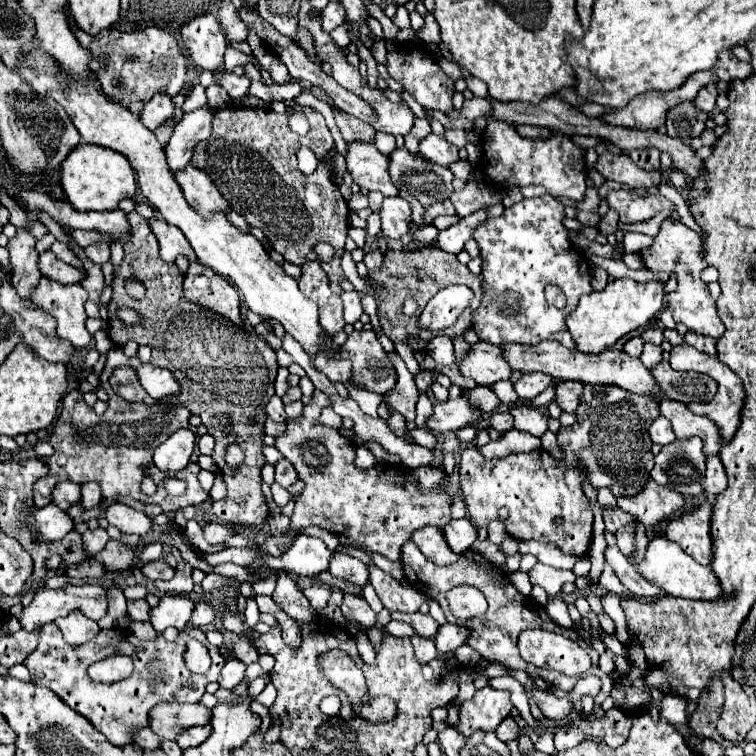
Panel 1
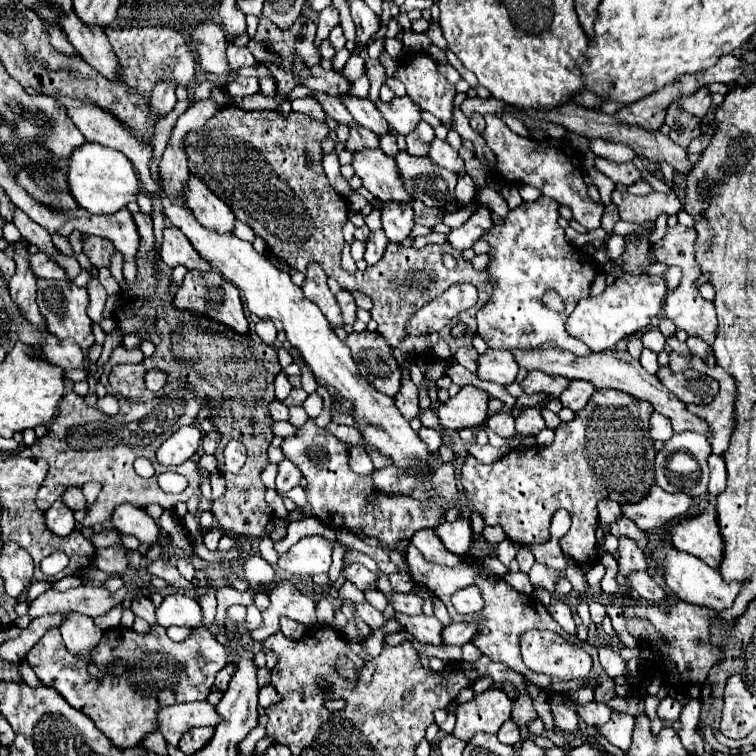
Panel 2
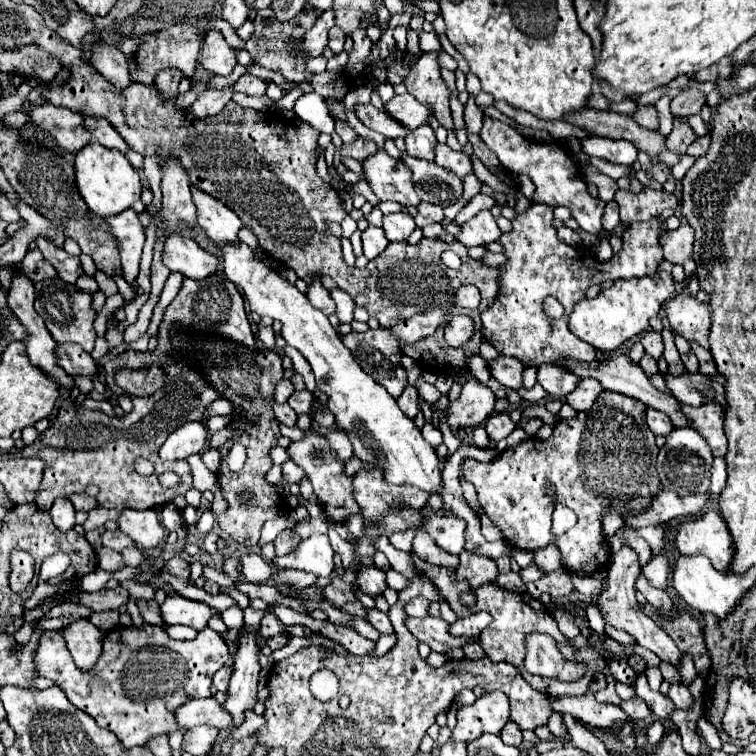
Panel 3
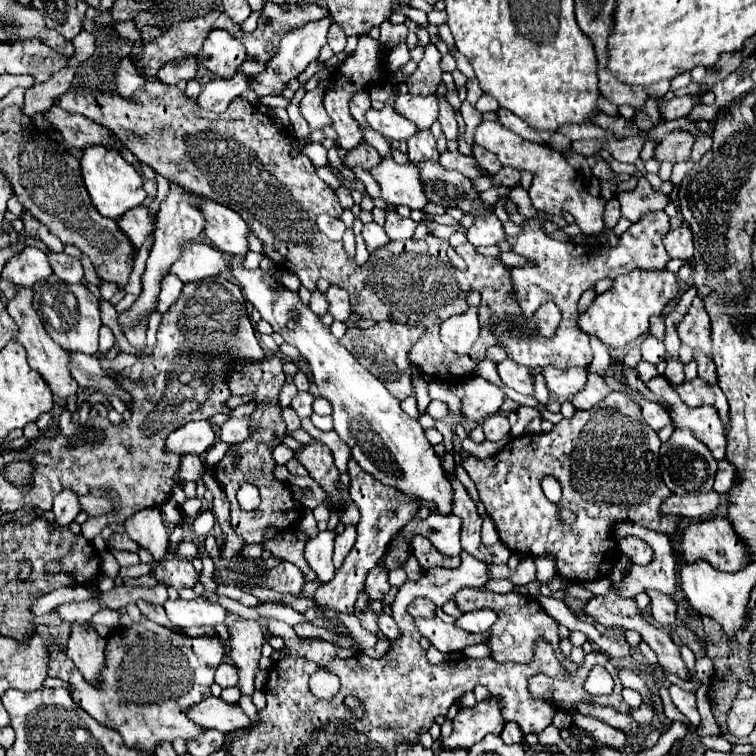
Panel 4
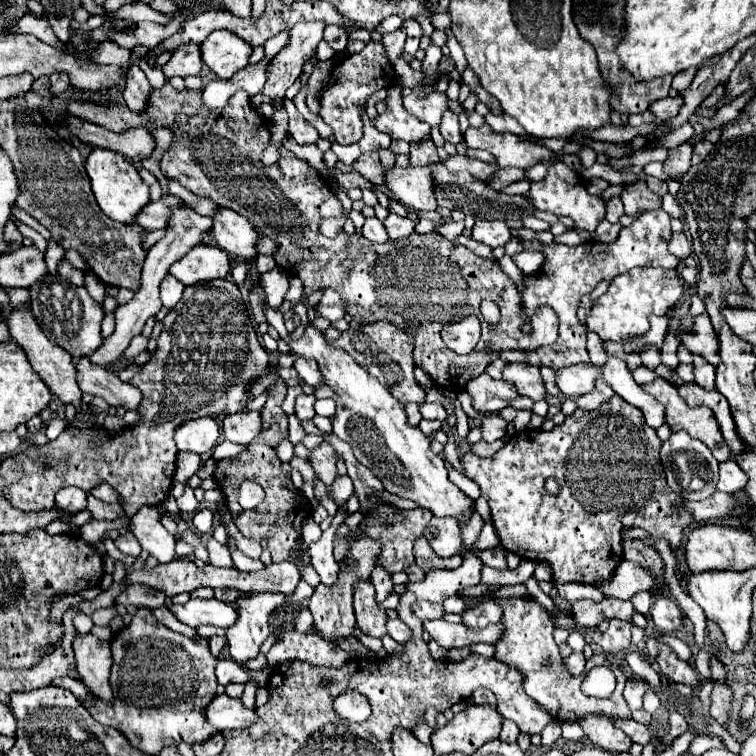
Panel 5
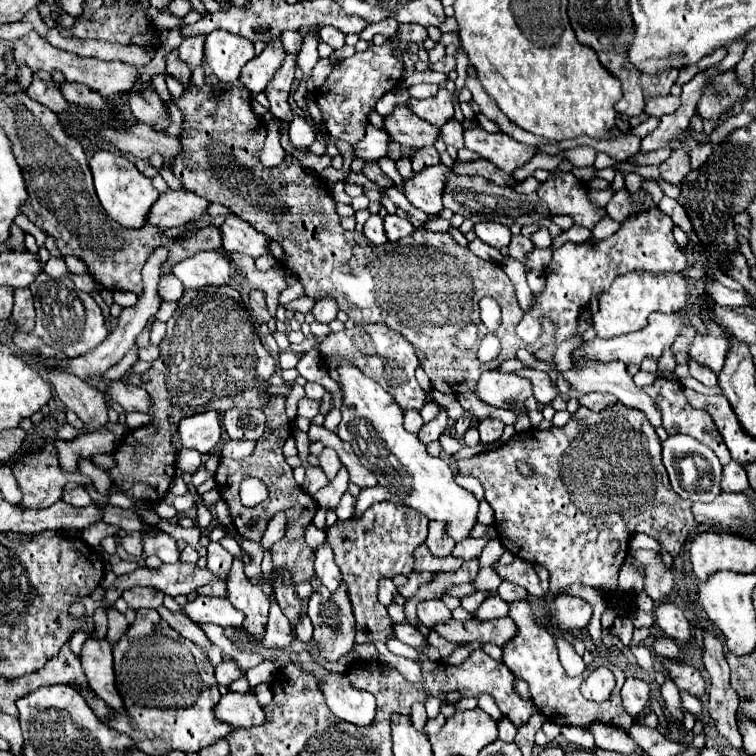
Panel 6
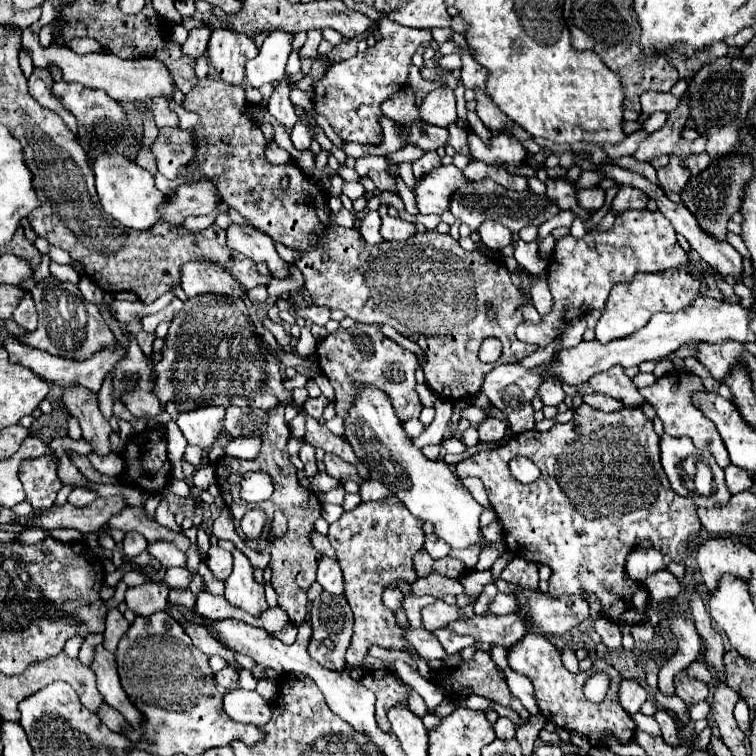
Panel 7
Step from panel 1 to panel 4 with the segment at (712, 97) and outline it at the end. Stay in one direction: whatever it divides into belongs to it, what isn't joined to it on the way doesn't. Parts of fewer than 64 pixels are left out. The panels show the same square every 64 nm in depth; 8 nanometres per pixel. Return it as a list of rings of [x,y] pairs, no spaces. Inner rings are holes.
[[[676,96],[676,98],[672,98],[672,100],[668,100],[668,102],[664,102],[664,104],[660,106],[660,116],[662,116],[664,120],[682,118],[682,116],[688,116],[690,110],[692,110],[696,104],[698,104],[698,100],[692,98],[692,96]]]

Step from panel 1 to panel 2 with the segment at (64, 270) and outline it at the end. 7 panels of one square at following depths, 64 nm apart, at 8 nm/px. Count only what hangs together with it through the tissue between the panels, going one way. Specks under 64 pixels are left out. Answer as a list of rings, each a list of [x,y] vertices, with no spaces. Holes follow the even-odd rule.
[[[44,252],[32,254],[30,256],[30,268],[36,274],[36,278],[46,278],[46,280],[66,280],[66,274],[60,266],[56,266]]]

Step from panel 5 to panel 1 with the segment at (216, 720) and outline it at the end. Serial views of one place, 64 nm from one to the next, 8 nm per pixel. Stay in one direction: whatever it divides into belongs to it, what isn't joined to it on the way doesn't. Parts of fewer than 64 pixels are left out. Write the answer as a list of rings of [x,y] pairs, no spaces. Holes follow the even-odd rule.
[[[200,702],[158,704],[150,712],[150,728],[166,740],[176,740],[176,736],[186,728],[210,724],[210,716],[212,716],[212,710]]]

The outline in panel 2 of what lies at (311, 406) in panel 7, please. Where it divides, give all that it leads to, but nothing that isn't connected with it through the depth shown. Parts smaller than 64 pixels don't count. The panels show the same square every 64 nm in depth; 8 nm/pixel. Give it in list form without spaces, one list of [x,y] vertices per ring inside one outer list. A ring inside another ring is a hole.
[[[294,388],[294,390],[290,392],[290,396],[284,400],[284,404],[286,404],[288,408],[292,408],[292,406],[302,406],[306,398],[308,398],[308,394],[306,394],[302,388]]]

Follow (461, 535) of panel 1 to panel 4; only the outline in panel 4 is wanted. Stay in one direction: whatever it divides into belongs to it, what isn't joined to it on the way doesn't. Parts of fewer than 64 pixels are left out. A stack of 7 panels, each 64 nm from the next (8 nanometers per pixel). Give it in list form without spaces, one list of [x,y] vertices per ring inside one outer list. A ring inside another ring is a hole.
[[[430,514],[426,520],[410,520],[400,531],[402,536],[411,542],[414,534],[426,536],[438,552],[444,556],[458,556],[460,548],[460,518],[456,514]]]

